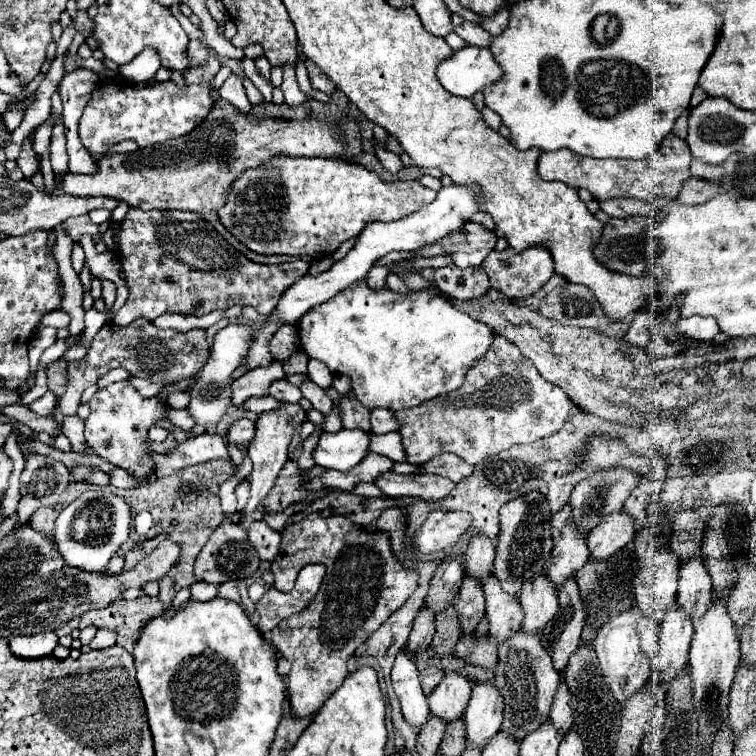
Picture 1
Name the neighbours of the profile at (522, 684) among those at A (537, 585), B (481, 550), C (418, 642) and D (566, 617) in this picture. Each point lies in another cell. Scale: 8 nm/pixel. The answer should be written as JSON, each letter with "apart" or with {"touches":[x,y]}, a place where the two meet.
{"A":{"touches":[529,630]},"B":"apart","C":"apart","D":{"touches":[548,653]}}

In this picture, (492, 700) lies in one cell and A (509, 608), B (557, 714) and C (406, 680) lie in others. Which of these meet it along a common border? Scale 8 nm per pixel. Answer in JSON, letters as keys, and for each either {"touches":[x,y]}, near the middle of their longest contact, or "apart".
{"A":"apart","B":"apart","C":"apart"}

